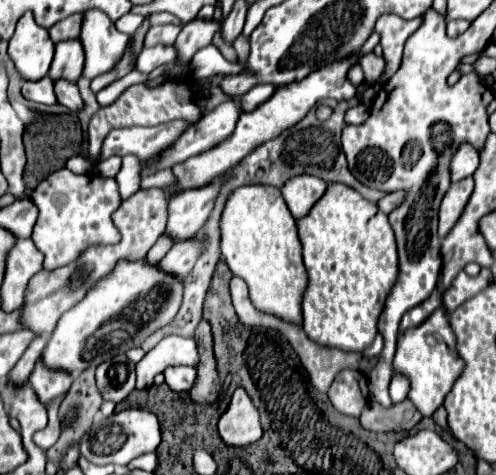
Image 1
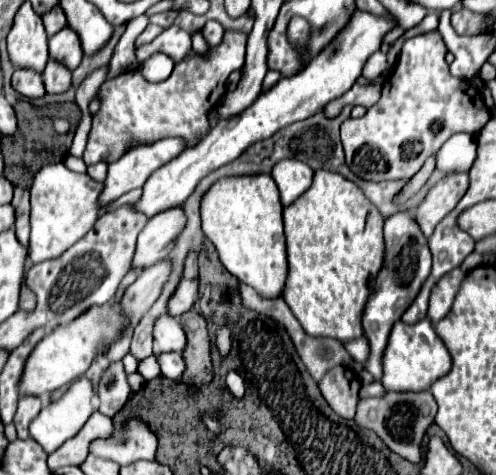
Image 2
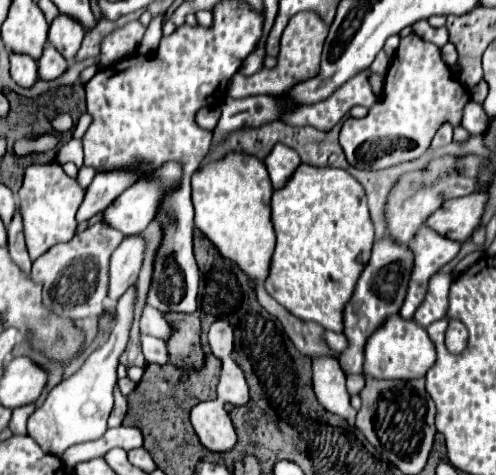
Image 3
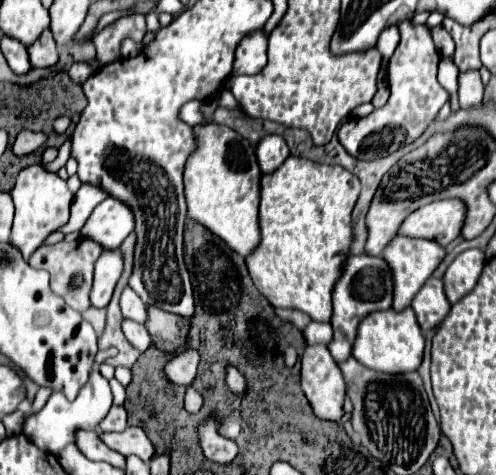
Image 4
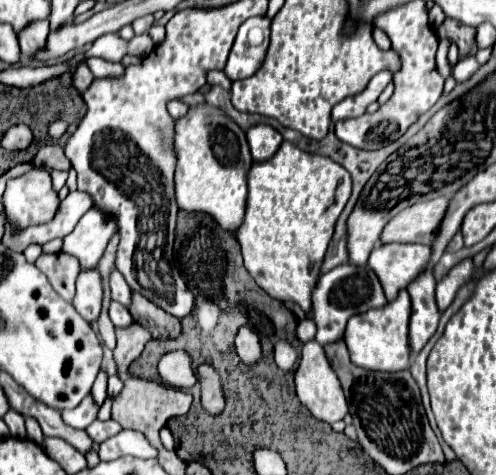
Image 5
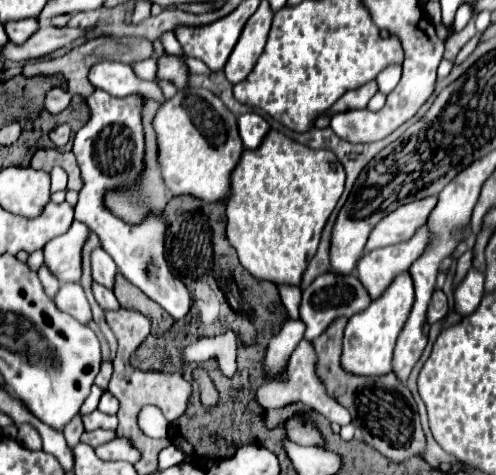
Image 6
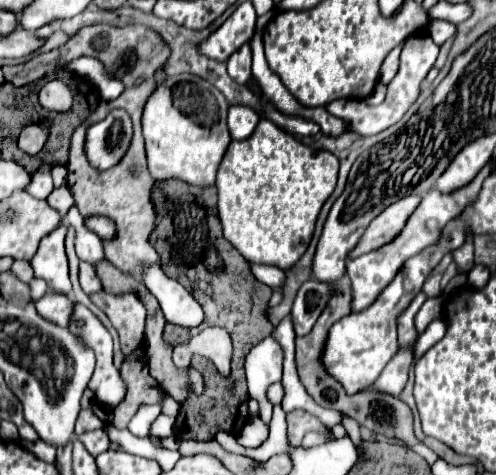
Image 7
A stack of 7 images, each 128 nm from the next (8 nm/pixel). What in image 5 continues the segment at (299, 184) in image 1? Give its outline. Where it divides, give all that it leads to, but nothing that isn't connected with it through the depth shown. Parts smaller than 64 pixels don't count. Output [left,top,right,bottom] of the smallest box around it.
[248,124,284,162]

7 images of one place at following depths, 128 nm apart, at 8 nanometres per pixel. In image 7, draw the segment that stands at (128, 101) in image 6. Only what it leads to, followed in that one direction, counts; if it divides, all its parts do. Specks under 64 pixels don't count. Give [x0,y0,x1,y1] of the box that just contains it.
[84,108,204,328]

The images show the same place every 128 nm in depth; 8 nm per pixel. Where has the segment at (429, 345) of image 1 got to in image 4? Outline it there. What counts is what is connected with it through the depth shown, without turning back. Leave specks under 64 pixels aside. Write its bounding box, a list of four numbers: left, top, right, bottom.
[352,308,424,374]

